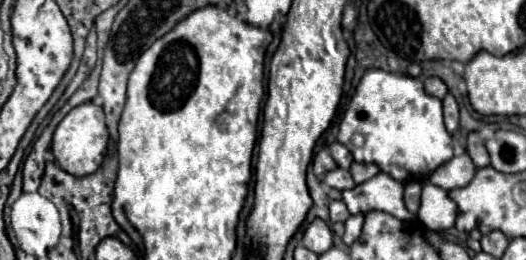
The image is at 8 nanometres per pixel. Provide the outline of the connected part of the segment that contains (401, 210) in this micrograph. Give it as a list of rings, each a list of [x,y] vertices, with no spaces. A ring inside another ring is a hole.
[[[379,172],[375,178],[357,184],[351,190],[343,190],[343,202],[351,214],[383,210],[387,214],[395,214],[395,218],[403,218],[403,222],[415,222],[417,216],[411,214],[403,204],[403,190],[403,182]]]

